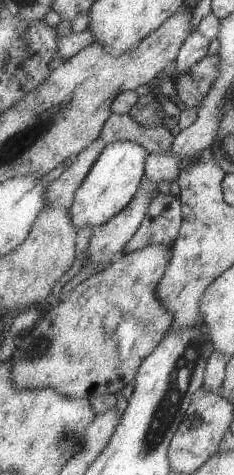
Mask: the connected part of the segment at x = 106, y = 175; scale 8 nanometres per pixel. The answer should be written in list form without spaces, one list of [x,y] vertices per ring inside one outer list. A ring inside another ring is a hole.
[[[130,141],[109,143],[98,157],[90,174],[75,192],[75,201],[70,208],[71,219],[77,230],[102,227],[124,209],[128,208],[141,187],[145,175],[145,160],[150,153],[139,144]]]

